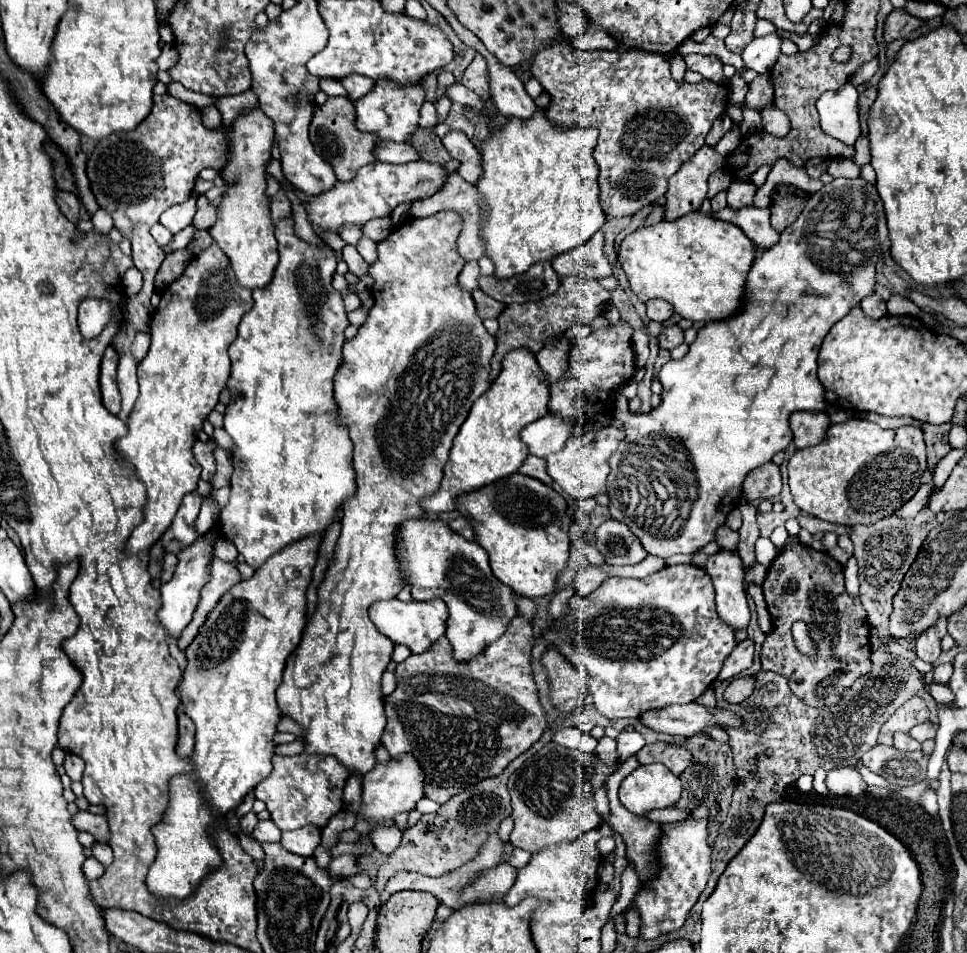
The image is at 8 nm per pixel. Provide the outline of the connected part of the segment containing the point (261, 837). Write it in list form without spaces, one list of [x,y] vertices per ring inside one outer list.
[[[259,821],[253,829],[253,837],[261,843],[279,843],[281,841],[281,831],[277,825],[273,825],[273,821]]]

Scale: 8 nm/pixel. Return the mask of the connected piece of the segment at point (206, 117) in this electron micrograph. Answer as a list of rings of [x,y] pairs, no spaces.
[[[209,105],[209,107],[203,107],[201,109],[201,115],[203,115],[203,127],[205,129],[221,129],[221,113],[217,111],[215,105]]]

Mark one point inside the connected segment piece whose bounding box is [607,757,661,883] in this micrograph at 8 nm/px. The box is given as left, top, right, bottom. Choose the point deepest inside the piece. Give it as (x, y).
(640, 836)

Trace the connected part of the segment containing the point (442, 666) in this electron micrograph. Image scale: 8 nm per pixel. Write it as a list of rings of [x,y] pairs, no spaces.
[[[519,615],[511,621],[507,633],[491,643],[481,657],[467,663],[457,663],[451,657],[451,647],[445,637],[435,641],[429,651],[421,655],[409,655],[395,667],[397,687],[385,697],[385,717],[387,727],[381,735],[381,743],[387,747],[391,757],[399,757],[403,753],[415,753],[421,761],[427,787],[425,795],[439,805],[467,789],[469,785],[479,783],[481,779],[499,775],[517,755],[525,753],[533,743],[539,741],[545,731],[545,711],[537,699],[537,687],[531,673],[531,647],[533,647],[533,631],[531,623],[521,619]]]

